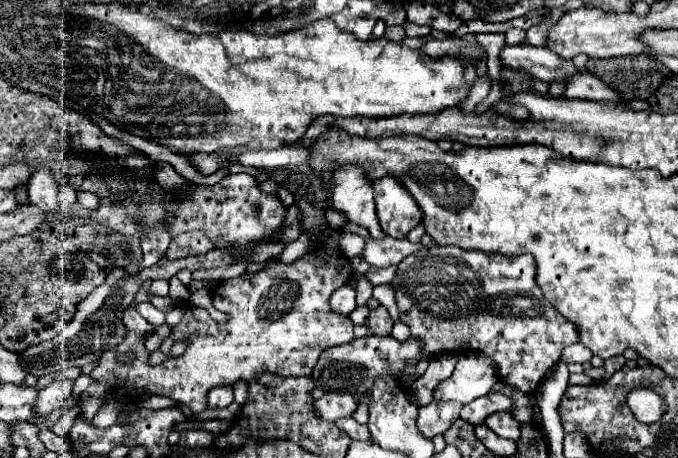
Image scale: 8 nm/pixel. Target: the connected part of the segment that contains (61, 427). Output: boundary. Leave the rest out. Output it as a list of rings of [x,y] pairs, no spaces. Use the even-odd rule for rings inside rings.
[[[80,407],[64,409],[62,417],[56,421],[56,425],[54,425],[54,429],[52,429],[56,435],[60,435],[60,437],[68,437],[70,427],[72,427],[72,413],[80,413]]]

